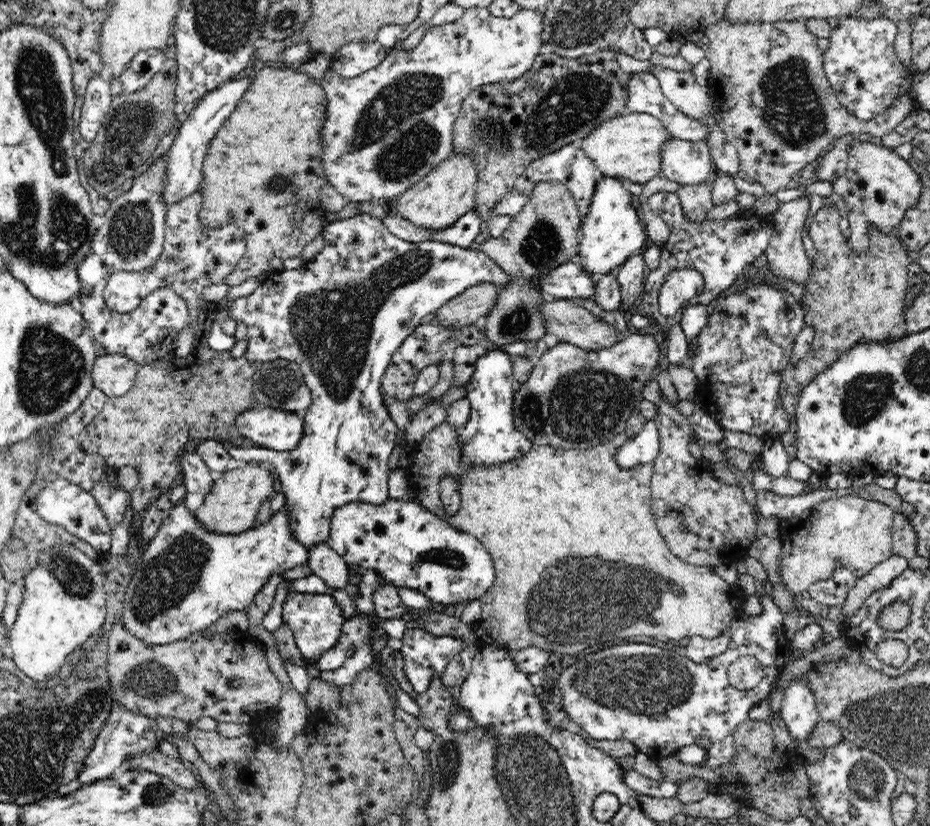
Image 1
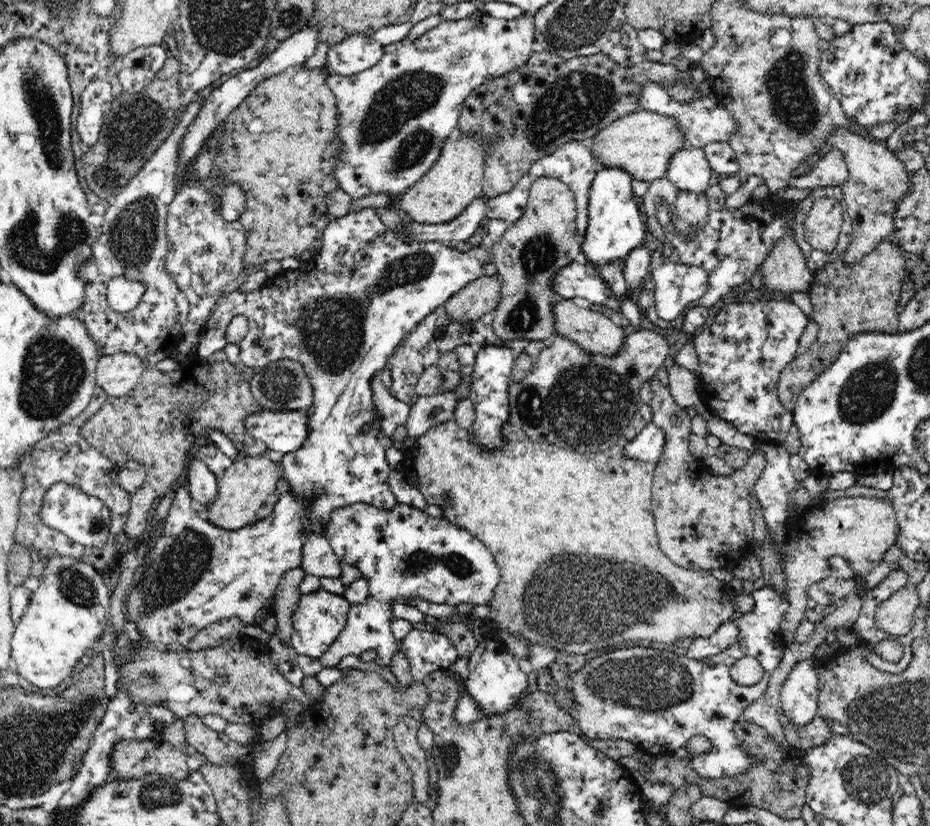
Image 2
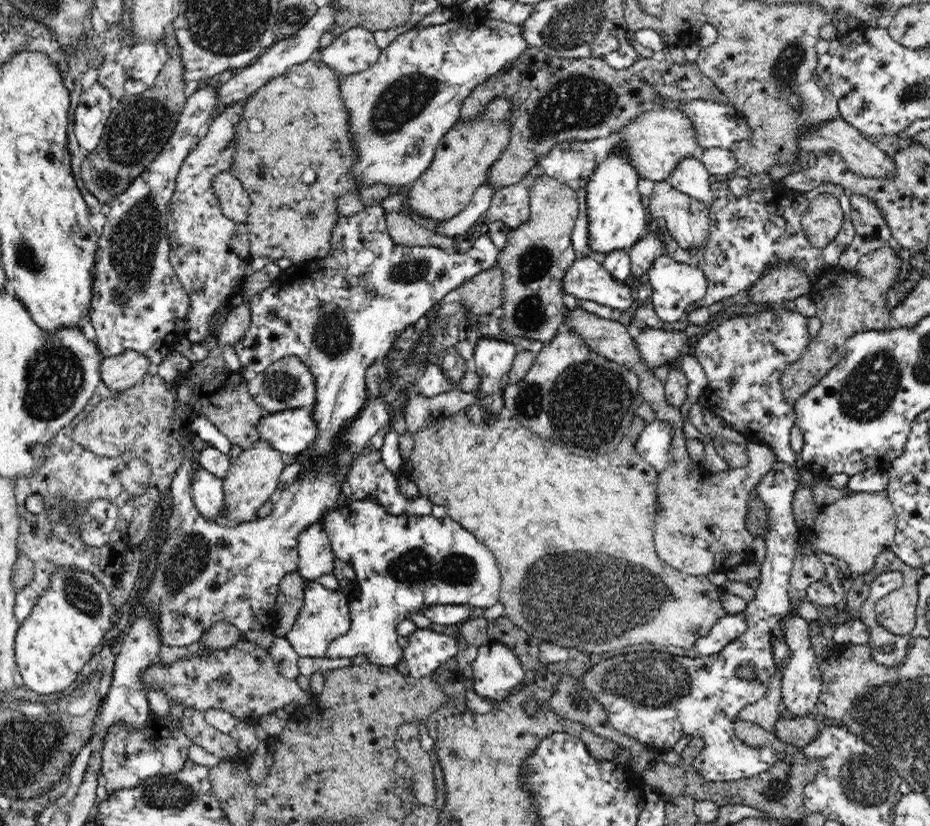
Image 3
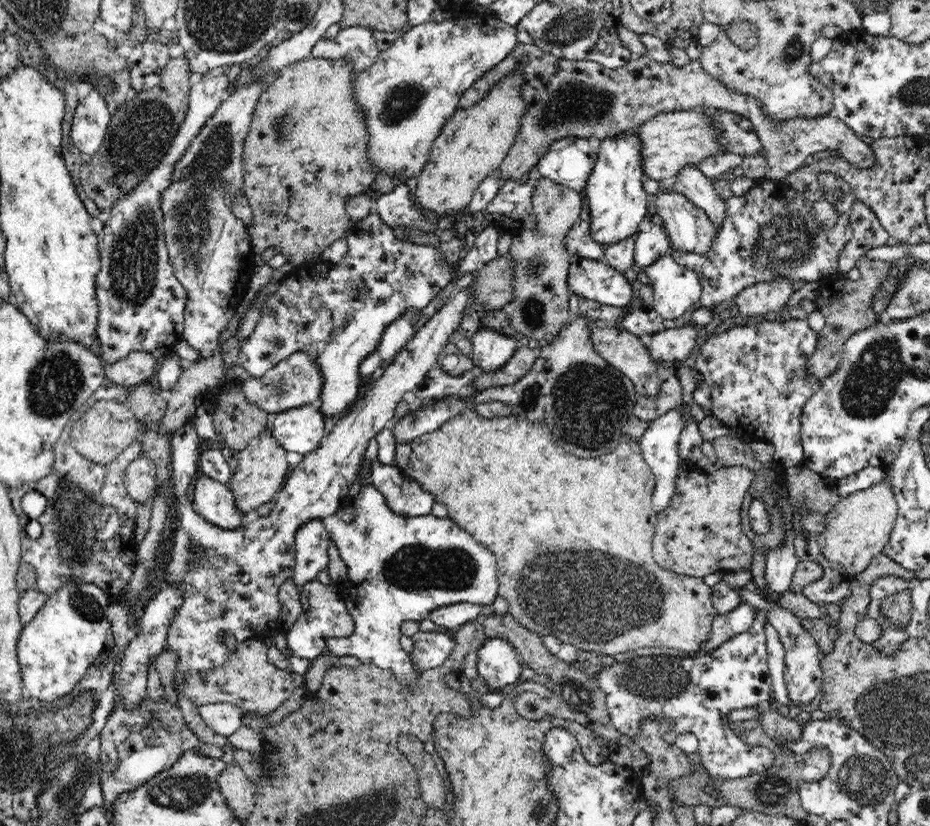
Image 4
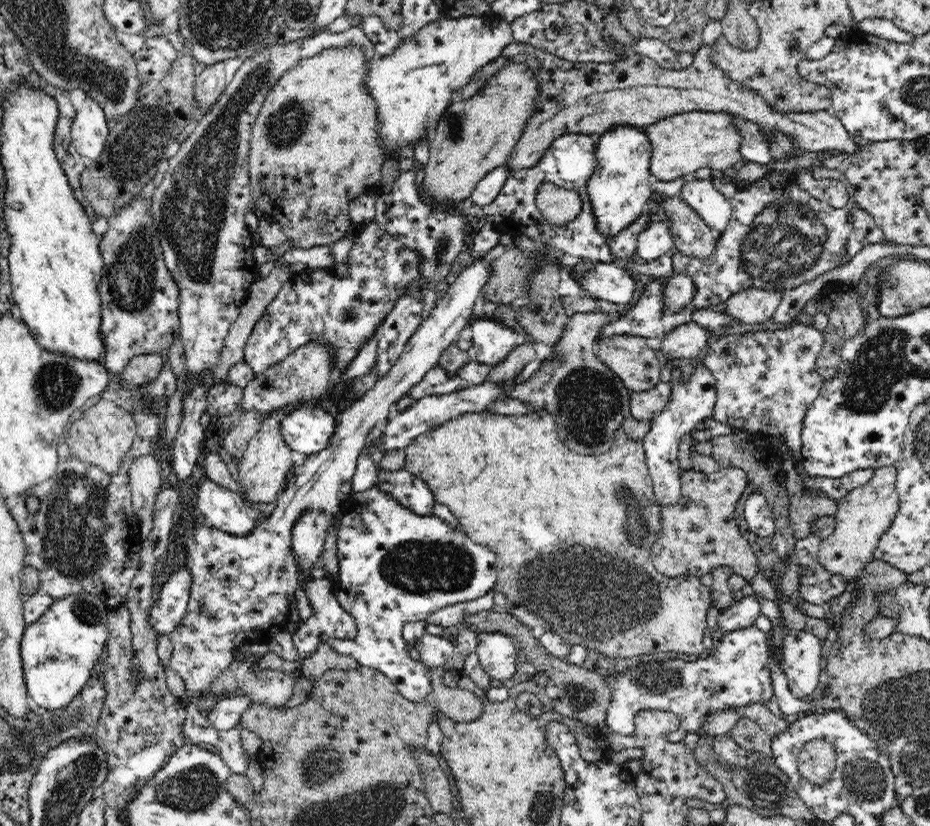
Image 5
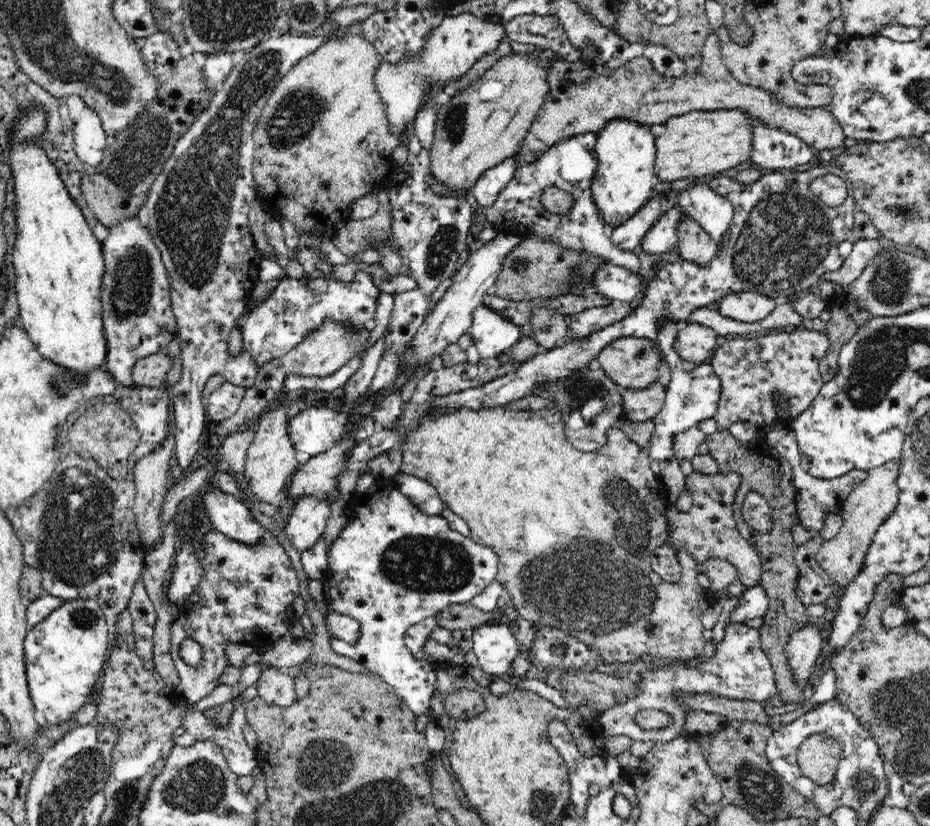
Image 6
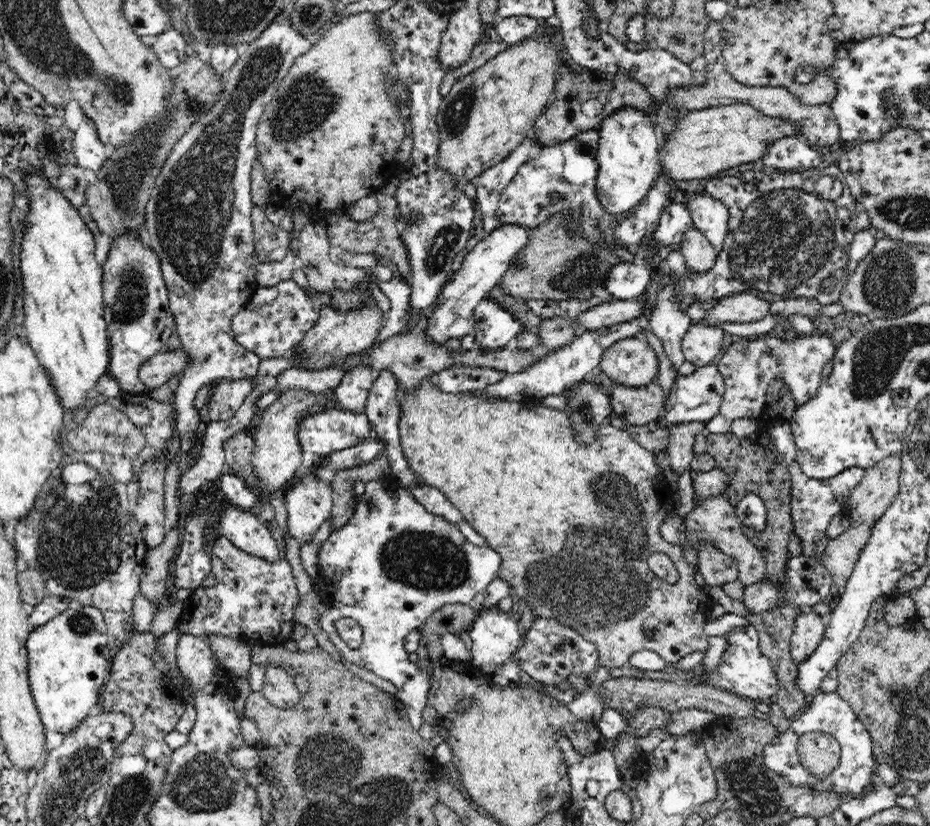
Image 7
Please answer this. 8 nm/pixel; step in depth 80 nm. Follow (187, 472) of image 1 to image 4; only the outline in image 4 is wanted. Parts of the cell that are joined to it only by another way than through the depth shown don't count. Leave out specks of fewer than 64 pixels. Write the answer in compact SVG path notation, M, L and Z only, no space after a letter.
M201 475L196 480L193 505L208 522L225 529L244 526L244 515L236 510L234 495L227 485Z

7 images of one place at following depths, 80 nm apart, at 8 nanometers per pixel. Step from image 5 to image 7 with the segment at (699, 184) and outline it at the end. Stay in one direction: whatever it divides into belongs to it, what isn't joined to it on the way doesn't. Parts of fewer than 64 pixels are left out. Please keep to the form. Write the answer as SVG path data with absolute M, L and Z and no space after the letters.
M705 191L690 194L684 205L692 217L693 226L704 234L714 249L722 250L728 234L728 207Z

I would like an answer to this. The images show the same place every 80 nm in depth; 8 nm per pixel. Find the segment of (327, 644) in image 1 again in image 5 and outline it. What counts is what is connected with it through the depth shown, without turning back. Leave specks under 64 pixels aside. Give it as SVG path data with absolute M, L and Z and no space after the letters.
M326 576L322 578L309 578L305 586L305 594L308 596L313 614L306 621L298 622L299 628L292 634L292 641L294 647L303 658L308 658L316 652L316 648L320 646L322 637L324 638L338 638L342 640L354 640L357 634L357 625L355 619L338 603L338 599L333 594L334 582L327 579Z

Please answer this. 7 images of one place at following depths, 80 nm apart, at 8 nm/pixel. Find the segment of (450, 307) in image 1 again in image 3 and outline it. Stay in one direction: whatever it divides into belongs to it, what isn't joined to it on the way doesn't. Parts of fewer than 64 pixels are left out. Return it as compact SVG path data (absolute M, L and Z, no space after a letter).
M496 264L458 287L460 305L474 314L490 314L504 302L504 271Z

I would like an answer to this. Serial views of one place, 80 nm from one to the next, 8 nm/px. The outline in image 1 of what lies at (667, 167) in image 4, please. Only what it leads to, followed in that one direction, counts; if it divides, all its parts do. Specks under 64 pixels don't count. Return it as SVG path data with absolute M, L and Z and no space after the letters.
M647 113L619 115L600 124L586 139L580 140L582 151L604 176L621 178L627 183L642 185L661 175L663 144L671 138L666 126L656 116Z

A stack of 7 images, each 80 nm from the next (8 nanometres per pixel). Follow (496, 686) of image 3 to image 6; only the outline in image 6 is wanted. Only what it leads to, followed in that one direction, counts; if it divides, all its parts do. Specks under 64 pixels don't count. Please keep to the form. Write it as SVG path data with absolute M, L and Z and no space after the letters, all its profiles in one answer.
M486 624L468 633L474 641L472 651L480 668L489 675L501 675L512 670L518 654L518 640L508 624Z

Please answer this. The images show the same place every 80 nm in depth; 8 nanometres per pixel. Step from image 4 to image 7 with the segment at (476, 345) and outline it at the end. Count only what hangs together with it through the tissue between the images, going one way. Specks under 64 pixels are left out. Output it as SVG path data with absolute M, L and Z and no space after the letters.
M486 297L474 309L474 338L479 349L502 349L523 330L512 313L500 307L498 302Z

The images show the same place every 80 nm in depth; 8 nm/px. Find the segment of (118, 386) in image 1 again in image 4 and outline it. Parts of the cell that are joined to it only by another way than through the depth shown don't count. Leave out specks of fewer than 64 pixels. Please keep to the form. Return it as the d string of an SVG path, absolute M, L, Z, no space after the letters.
M130 352L114 364L104 363L104 375L110 384L132 388L149 380L159 370L159 359L147 352Z

